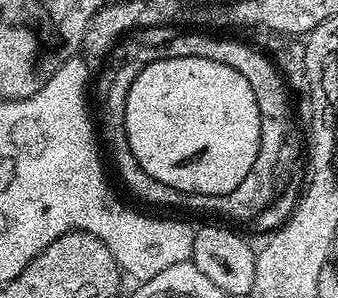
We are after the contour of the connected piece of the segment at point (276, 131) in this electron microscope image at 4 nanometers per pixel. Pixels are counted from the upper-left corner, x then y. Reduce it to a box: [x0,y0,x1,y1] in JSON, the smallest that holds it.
[211,38,290,222]

